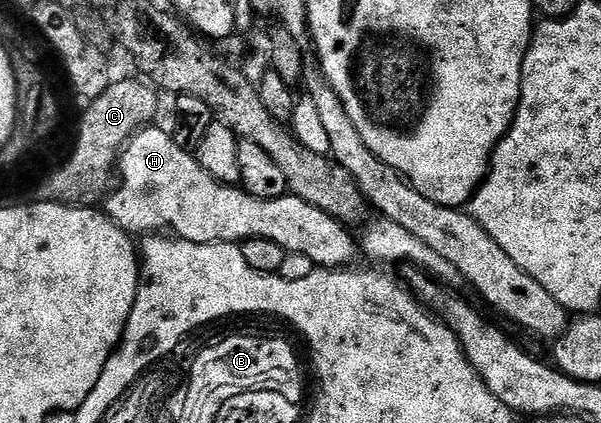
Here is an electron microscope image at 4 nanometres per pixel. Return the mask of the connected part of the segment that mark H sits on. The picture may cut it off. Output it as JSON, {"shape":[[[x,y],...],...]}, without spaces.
{"shape":[[[145,127],[133,135],[118,157],[118,184],[106,198],[106,212],[112,222],[122,227],[129,235],[152,235],[163,225],[169,225],[171,232],[181,241],[193,241],[203,245],[216,245],[220,241],[239,243],[252,237],[270,239],[287,253],[306,255],[313,266],[322,269],[343,269],[351,266],[358,253],[358,241],[351,237],[349,226],[343,221],[335,221],[326,211],[306,203],[302,199],[285,195],[278,199],[263,201],[250,195],[245,189],[234,185],[223,185],[215,181],[195,159],[189,150],[178,147],[167,128]]]}

